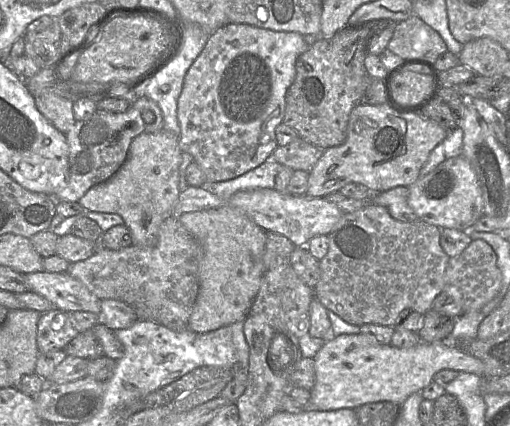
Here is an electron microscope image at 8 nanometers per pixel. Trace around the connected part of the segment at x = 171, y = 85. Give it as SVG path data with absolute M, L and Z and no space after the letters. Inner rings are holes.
M186 24L183 35L176 39L172 54L164 67L153 77L145 90L145 96L155 101L162 111L164 120L164 129L167 129L175 135L180 135L180 127L177 119L177 101L182 91L185 75L203 50L210 33L196 24Z

